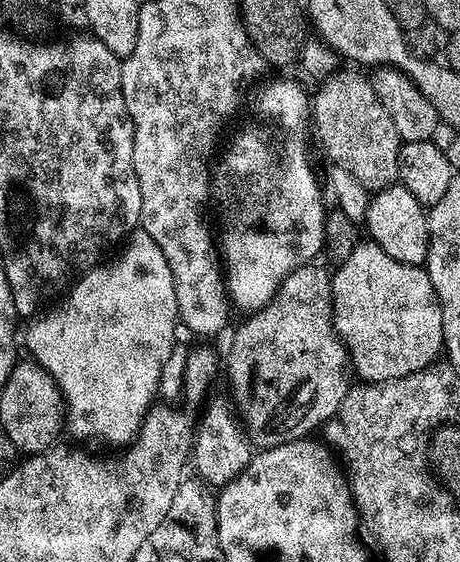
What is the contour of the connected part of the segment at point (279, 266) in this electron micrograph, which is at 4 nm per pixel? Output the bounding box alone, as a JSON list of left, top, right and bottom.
[213,78,329,312]

